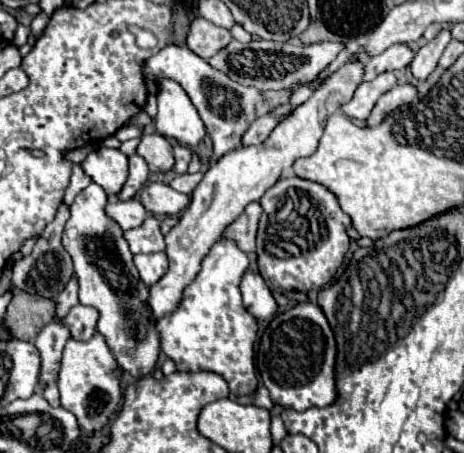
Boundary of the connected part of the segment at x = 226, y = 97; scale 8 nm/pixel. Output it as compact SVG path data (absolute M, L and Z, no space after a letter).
M168 44L156 55L150 57L144 63L143 71L149 79L169 78L178 82L186 90L192 104L198 108L198 114L204 120L206 130L208 130L208 134L210 134L210 138L216 146L214 152L212 152L212 160L218 160L226 152L230 152L234 148L240 148L242 146L240 136L246 132L246 128L252 124L252 120L264 116L264 108L266 108L266 114L268 114L272 108L282 106L290 100L288 90L266 92L266 96L264 96L256 88L240 86L234 80L230 80L226 74L208 66L208 62L204 58L196 56L190 48L176 46L176 44Z

